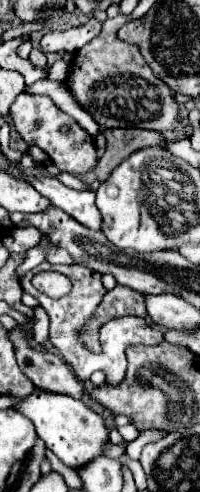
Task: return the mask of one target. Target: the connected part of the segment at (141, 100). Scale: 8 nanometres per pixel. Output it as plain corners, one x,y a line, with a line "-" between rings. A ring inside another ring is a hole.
127,16
107,18
103,30
95,40
85,44
73,56
73,72
67,80
73,96
79,104
97,120
101,130
105,128
145,128
167,132
179,132
179,108
171,94
171,88
163,84
151,68
145,64
139,48
117,38
117,30
125,24

